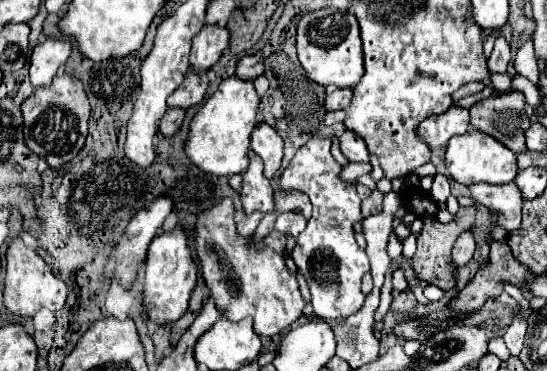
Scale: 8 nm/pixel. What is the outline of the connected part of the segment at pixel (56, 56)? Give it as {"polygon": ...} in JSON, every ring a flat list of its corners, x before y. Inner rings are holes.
{"polygon":[[46,38,34,46,30,56,30,80,34,88,50,86,60,64,66,64,70,50,72,50,72,44,68,38,66,40]]}

